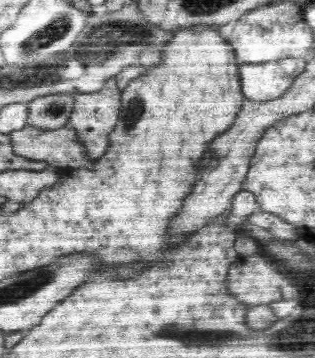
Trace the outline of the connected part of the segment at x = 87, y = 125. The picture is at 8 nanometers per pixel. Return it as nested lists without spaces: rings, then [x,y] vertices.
[[[115,77],[108,78],[101,90],[92,93],[77,93],[73,95],[74,106],[68,120],[68,126],[75,129],[79,141],[85,143],[89,157],[99,160],[107,152],[109,133],[120,117],[122,109],[122,90],[117,87]]]

